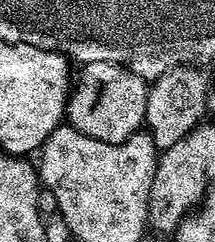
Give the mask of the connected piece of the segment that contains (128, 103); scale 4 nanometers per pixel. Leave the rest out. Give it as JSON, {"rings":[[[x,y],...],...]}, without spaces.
{"rings":[[[89,63],[78,71],[67,100],[66,121],[85,136],[109,144],[124,142],[144,129],[149,82],[117,63]]]}

